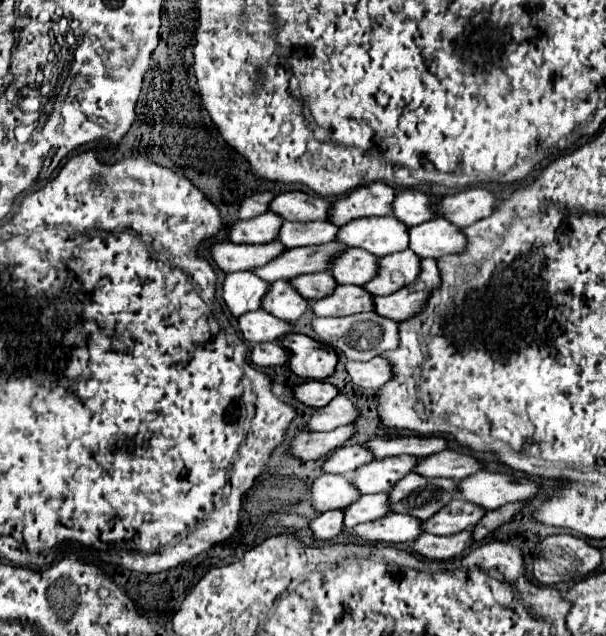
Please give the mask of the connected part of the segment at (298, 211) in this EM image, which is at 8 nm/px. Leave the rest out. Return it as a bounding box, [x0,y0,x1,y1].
[270,192,332,222]

